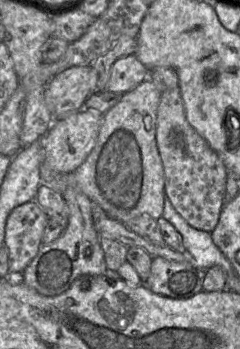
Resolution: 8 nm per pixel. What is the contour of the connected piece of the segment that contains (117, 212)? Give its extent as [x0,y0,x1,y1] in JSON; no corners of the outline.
[41,79,165,223]

